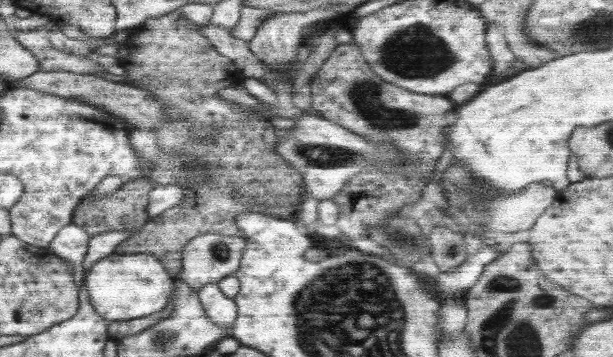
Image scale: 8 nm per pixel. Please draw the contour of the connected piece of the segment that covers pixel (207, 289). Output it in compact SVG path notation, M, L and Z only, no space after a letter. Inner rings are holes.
M210 282L198 289L199 301L202 303L205 315L224 330L223 338L230 337L230 328L238 314L234 299L228 298L219 288L218 283Z

